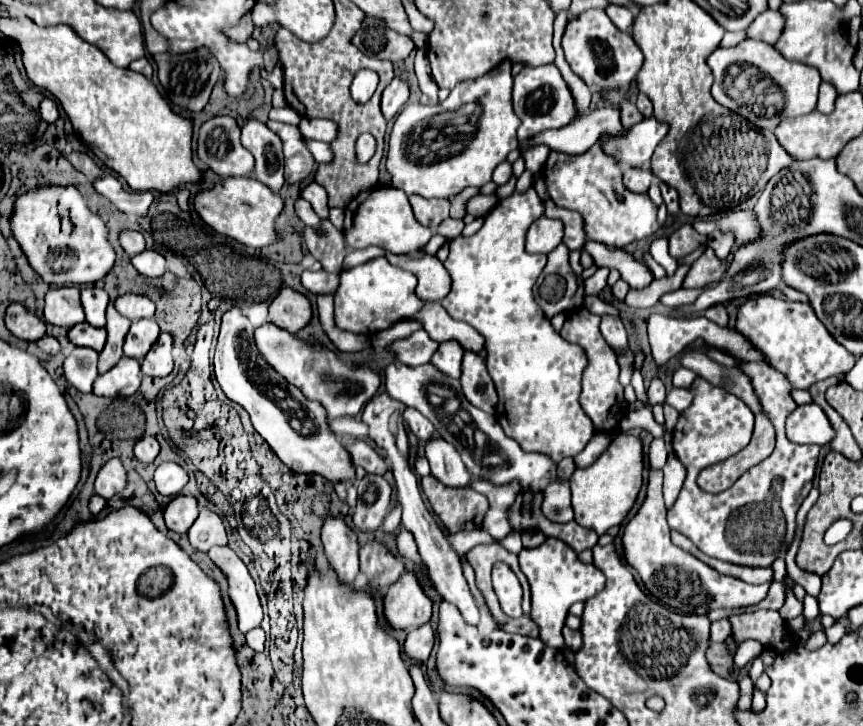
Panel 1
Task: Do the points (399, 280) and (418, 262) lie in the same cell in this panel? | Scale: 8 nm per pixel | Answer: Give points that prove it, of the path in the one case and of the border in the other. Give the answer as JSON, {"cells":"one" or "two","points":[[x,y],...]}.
{"cells":"two","points":[[386,256],[387,260],[394,267],[409,271],[417,277],[415,292],[423,302]]}

